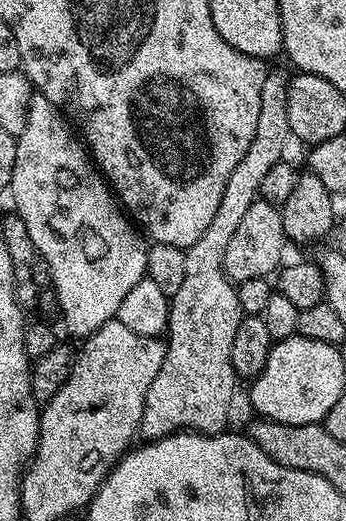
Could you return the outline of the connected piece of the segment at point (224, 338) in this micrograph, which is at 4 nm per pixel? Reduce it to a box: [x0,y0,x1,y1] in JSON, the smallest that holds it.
[139,125,287,440]

